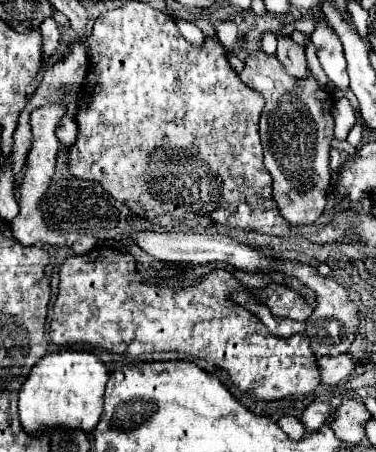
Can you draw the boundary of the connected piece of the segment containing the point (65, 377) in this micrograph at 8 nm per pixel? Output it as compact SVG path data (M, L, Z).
M60 349L46 353L30 371L18 399L20 421L24 429L38 435L52 427L70 427L90 433L102 415L104 387L108 381L108 369L100 357L88 351Z

